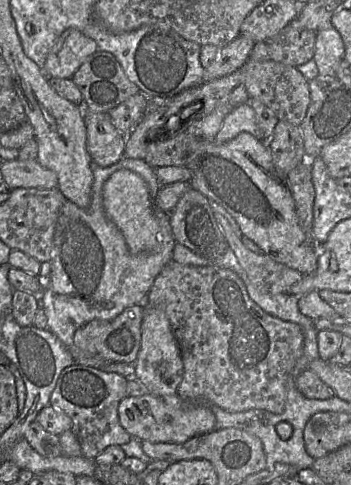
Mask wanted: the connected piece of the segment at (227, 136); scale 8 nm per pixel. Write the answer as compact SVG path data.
M249 102L238 105L225 116L214 141L219 144L225 143L241 132L248 132L263 141L262 132L256 123L255 111Z

